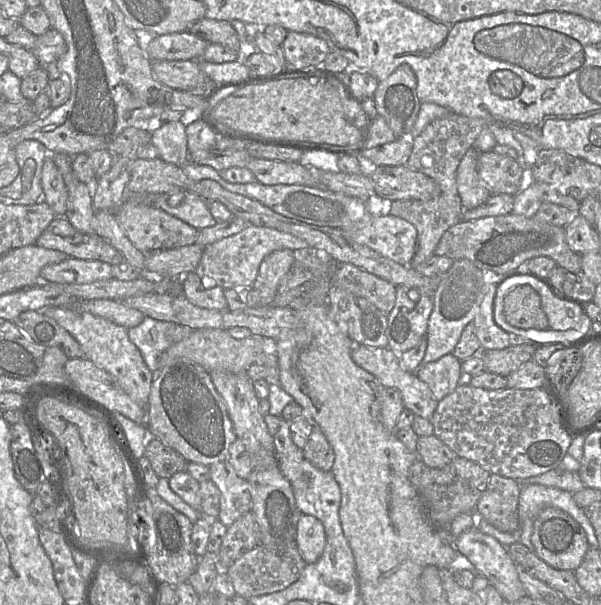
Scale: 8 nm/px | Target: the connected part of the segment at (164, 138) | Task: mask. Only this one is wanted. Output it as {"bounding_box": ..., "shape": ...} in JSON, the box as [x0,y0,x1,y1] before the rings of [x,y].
{"bounding_box":[151,120,190,168],"shape":[[[179,120],[157,123],[151,143],[155,146],[158,157],[165,162],[182,168],[190,162],[186,128]]]}

